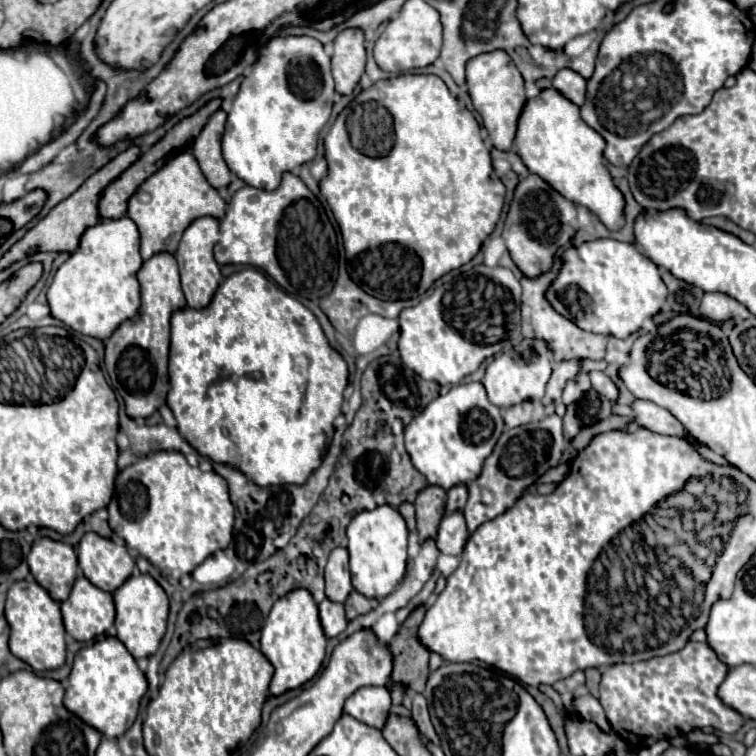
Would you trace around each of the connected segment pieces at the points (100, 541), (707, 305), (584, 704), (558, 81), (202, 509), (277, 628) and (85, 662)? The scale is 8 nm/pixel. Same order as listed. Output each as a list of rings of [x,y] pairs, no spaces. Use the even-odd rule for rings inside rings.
[[[94,531],[82,537],[78,545],[78,563],[92,585],[110,593],[116,591],[134,569],[134,559],[126,547],[118,547],[112,539]]]
[[[704,293],[702,305],[700,305],[700,315],[710,321],[724,321],[724,319],[732,319],[732,317],[746,319],[746,317],[750,317],[750,311],[726,293]]]
[[[576,693],[574,695],[574,701],[572,701],[576,713],[582,717],[582,719],[588,719],[588,721],[594,721],[602,731],[606,733],[612,733],[612,727],[604,715],[604,709],[600,705],[600,701],[596,697],[592,697],[590,693]]]
[[[560,69],[554,77],[552,77],[552,87],[558,89],[564,97],[568,97],[572,103],[582,105],[584,95],[586,95],[586,79],[572,71],[572,69]]]
[[[156,451],[150,455],[140,457],[136,463],[128,465],[124,471],[116,475],[114,481],[114,495],[108,503],[110,513],[110,527],[112,531],[126,541],[126,545],[146,557],[150,563],[158,565],[160,569],[168,569],[174,579],[182,575],[190,575],[196,565],[200,565],[208,555],[216,549],[226,549],[232,539],[232,525],[234,525],[234,505],[228,497],[226,479],[214,471],[200,471],[200,467],[188,465],[186,457],[178,451]],[[142,511],[142,515],[134,515],[130,519],[124,513]]]
[[[294,589],[274,603],[262,629],[260,651],[274,665],[274,677],[270,683],[272,695],[282,695],[288,689],[296,689],[318,673],[326,655],[326,635],[320,625],[318,605],[308,589]]]
[[[104,637],[90,645],[84,645],[76,657],[74,667],[66,679],[64,705],[72,713],[78,713],[82,721],[94,725],[104,737],[120,737],[134,723],[140,707],[140,699],[148,691],[148,679],[140,671],[136,659],[124,647],[118,637]]]

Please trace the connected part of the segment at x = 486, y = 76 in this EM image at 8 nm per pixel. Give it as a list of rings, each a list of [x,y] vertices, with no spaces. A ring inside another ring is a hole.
[[[496,49],[496,51],[472,57],[466,63],[466,85],[468,85],[472,105],[480,113],[482,123],[488,131],[490,143],[504,151],[512,149],[510,145],[516,135],[516,121],[526,101],[526,93],[524,93],[524,79],[516,69],[514,61],[510,59],[510,55],[502,49]]]

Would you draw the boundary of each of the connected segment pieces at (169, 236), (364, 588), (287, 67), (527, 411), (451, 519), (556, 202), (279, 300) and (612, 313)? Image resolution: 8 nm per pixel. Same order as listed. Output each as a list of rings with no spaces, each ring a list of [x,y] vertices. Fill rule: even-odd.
[[[182,151],[176,157],[172,157],[170,161],[166,161],[166,165],[162,165],[162,169],[158,169],[158,173],[150,175],[138,187],[138,191],[128,201],[126,215],[138,225],[140,255],[142,255],[142,259],[148,259],[160,251],[174,253],[184,229],[194,219],[204,217],[204,215],[212,215],[212,217],[220,219],[224,215],[224,211],[226,211],[224,199],[206,181],[194,155],[188,151]]]
[[[378,505],[372,511],[358,513],[348,525],[348,553],[352,585],[358,593],[382,599],[394,591],[406,573],[408,529],[404,517],[392,505]]]
[[[308,35],[270,37],[258,47],[258,59],[242,79],[228,113],[222,135],[222,155],[228,169],[246,185],[276,189],[284,171],[314,159],[320,129],[330,119],[334,93],[330,57],[318,39]]]
[[[524,401],[524,403],[502,409],[502,419],[504,419],[506,427],[524,425],[524,423],[530,421],[530,417],[532,417],[532,403],[530,401]]]
[[[454,511],[450,515],[444,515],[438,527],[436,543],[442,553],[458,555],[464,549],[464,543],[468,541],[468,529],[462,511]]]
[[[528,175],[526,179],[520,179],[508,209],[502,237],[514,263],[520,267],[522,273],[526,273],[528,277],[536,277],[538,273],[548,269],[552,257],[564,245],[570,243],[576,229],[578,229],[576,205],[572,201],[562,197],[550,183],[546,183],[538,175]]]
[[[247,266],[230,277],[226,277],[220,287],[216,289],[212,301],[208,307],[202,309],[178,309],[174,311],[170,320],[170,351],[169,351],[169,380],[168,407],[172,409],[178,431],[182,437],[188,439],[188,443],[204,457],[210,457],[214,463],[226,463],[250,477],[256,485],[280,485],[280,483],[304,483],[306,477],[320,465],[322,455],[326,451],[326,445],[330,441],[330,433],[334,433],[334,419],[340,415],[340,403],[342,403],[342,391],[348,383],[348,365],[342,359],[342,355],[328,343],[318,319],[310,309],[306,309],[300,301],[286,295],[278,285],[274,285],[268,277],[259,269]]]
[[[594,239],[562,253],[562,267],[546,291],[546,301],[562,317],[590,333],[628,337],[666,301],[658,267],[634,245],[616,239]]]

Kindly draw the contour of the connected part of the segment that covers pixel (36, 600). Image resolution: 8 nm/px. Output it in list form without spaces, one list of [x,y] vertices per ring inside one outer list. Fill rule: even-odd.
[[[34,579],[16,581],[6,599],[6,619],[10,623],[10,651],[26,661],[36,671],[58,669],[66,659],[66,631],[60,613],[60,603],[38,585]]]

